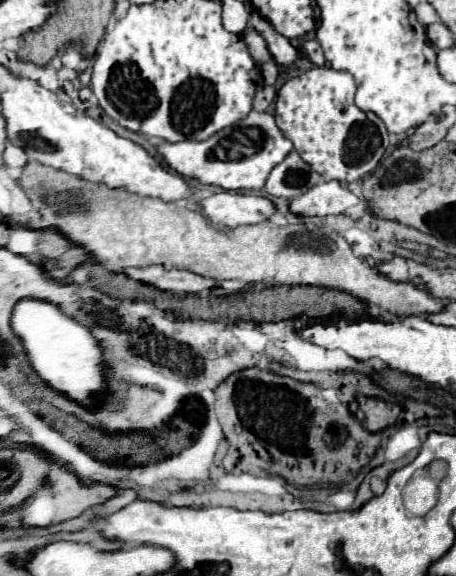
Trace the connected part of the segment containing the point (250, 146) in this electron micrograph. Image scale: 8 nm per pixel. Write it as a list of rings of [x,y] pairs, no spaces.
[[[251,111],[239,123],[221,129],[207,141],[179,141],[161,143],[159,153],[169,163],[171,169],[179,171],[183,177],[195,177],[207,185],[219,185],[223,189],[263,189],[269,171],[281,163],[293,151],[293,143],[281,135],[271,113]]]

